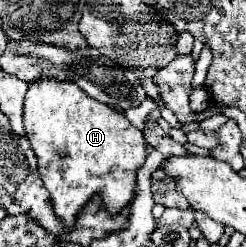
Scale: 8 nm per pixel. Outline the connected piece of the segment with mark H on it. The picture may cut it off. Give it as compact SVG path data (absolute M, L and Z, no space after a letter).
M43 78L29 84L23 104L23 124L39 162L39 176L51 194L55 216L63 222L65 230L73 230L79 210L95 194L101 194L103 206L109 214L119 214L123 208L131 206L137 192L137 172L145 164L147 144L143 132L131 126L123 112L89 98L85 92L81 92L81 88L73 86L73 82Z

